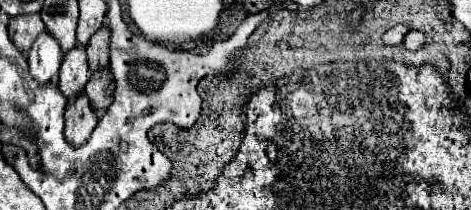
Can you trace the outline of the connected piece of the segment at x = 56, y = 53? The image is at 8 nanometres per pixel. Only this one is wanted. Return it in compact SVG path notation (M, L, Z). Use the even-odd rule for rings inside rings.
M42 33L30 53L28 53L28 65L30 65L30 75L36 83L44 85L44 83L50 83L56 75L58 75L58 69L60 69L60 63L62 63L62 53L60 53L60 45L56 39L52 39L52 35L48 33Z

